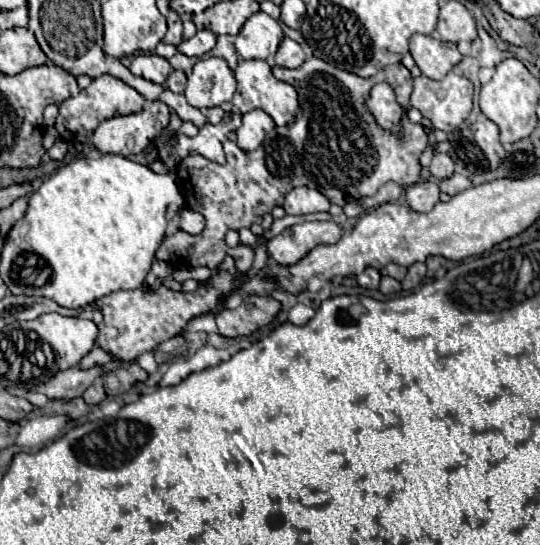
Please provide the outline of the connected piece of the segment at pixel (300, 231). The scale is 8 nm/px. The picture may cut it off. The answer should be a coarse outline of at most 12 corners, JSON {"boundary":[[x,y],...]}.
{"boundary":[[328,222],[286,228],[268,242],[282,266],[296,264],[312,248],[334,244],[344,230]]}

